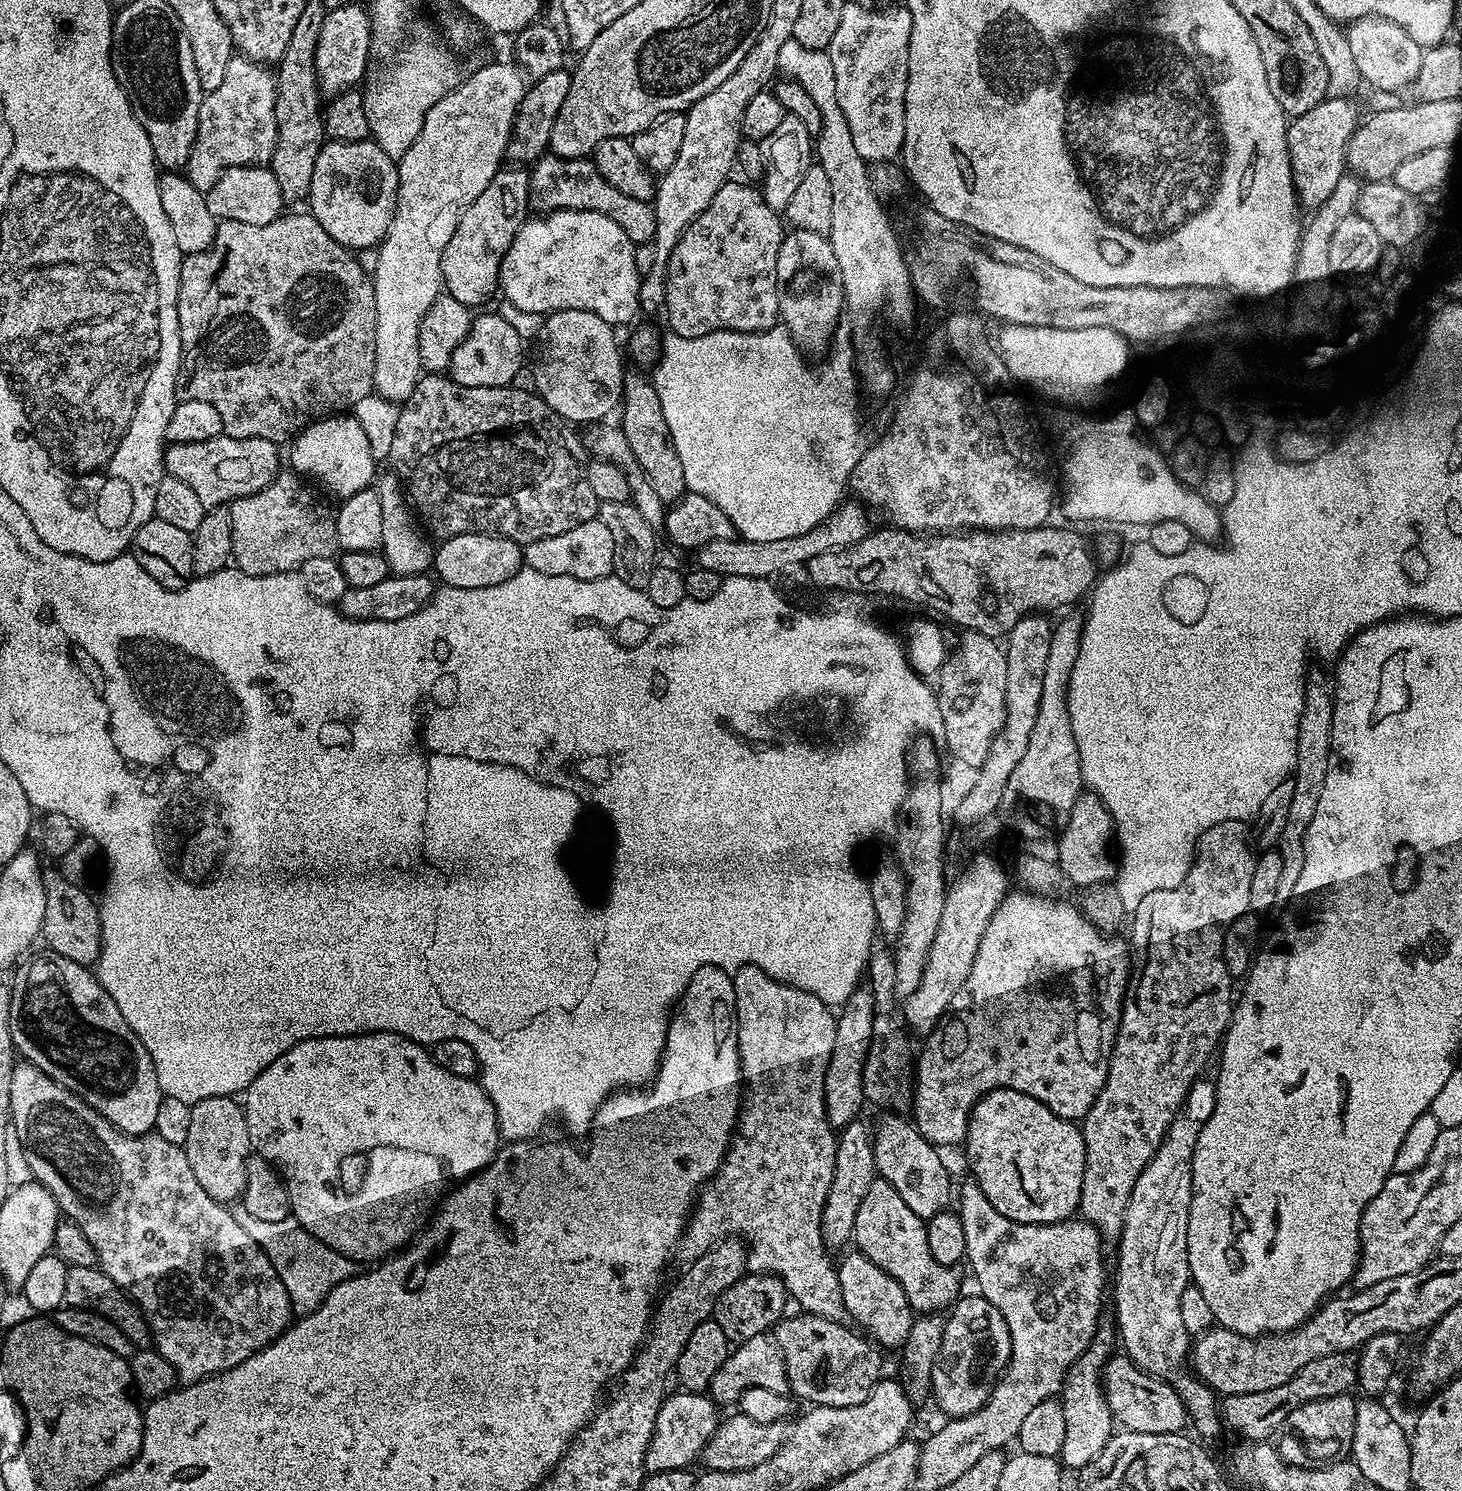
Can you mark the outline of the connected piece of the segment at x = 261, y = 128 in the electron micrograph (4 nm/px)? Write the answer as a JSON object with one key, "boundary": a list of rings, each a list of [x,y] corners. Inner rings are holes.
{"boundary":[[[239,54],[233,55],[230,66],[226,66],[226,75],[222,77],[222,86],[207,93],[200,104],[198,130],[192,153],[186,165],[188,181],[200,192],[208,192],[218,182],[225,168],[255,164],[264,166],[271,161],[276,149],[276,77],[271,67],[256,63]]]}

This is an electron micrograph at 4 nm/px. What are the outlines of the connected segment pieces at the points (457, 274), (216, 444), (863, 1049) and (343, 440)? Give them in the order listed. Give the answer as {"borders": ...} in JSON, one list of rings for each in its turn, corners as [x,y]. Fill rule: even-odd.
{"borders":[[[[505,167],[497,172],[490,186],[486,186],[486,190],[482,190],[482,194],[478,194],[478,198],[474,198],[474,202],[470,202],[470,206],[460,215],[450,242],[446,242],[440,263],[443,287],[447,295],[458,298],[458,302],[475,306],[482,303],[492,291],[497,291],[502,258],[506,250],[510,250],[520,225],[530,212],[528,177],[529,173],[523,167]]],[[[218,435],[214,438],[210,438],[206,442],[186,442],[185,444],[168,444],[164,450],[164,471],[169,476],[178,478],[182,482],[186,482],[186,486],[190,486],[190,490],[194,490],[194,494],[198,494],[199,500],[202,501],[202,506],[205,510],[210,508],[218,508],[221,506],[231,505],[234,500],[241,500],[243,496],[249,496],[255,492],[261,492],[270,481],[276,477],[281,471],[282,465],[280,465],[280,451],[281,449],[276,445],[273,440],[267,440],[266,438],[234,438],[233,436]]],[[[857,988],[839,1009],[834,1030],[834,1050],[830,1050],[830,1062],[825,1078],[825,1114],[836,1130],[843,1130],[852,1120],[861,1115],[860,1107],[866,1104],[864,1095],[864,1064],[868,1061],[868,1047],[874,1022],[878,1015],[876,1000],[866,990]]],[[[333,414],[313,421],[291,441],[290,447],[291,471],[307,479],[314,478],[340,500],[348,499],[369,487],[375,479],[376,473],[372,470],[375,460],[370,452],[368,439],[353,415]]]]}

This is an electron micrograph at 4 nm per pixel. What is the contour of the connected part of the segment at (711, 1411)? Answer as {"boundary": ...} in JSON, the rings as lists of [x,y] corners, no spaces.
{"boundary":[[[676,1390],[676,1393],[665,1395],[664,1405],[658,1410],[654,1434],[646,1450],[644,1471],[661,1472],[688,1468],[701,1459],[706,1442],[716,1432],[718,1423],[717,1405],[707,1395],[698,1392]]]}

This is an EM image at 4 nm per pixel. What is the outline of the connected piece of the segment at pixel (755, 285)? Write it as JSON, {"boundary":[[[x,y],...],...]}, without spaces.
{"boundary":[[[729,182],[720,187],[710,206],[686,226],[678,246],[668,256],[663,307],[666,312],[668,308],[669,329],[682,338],[698,338],[708,332],[764,332],[777,327],[780,311],[776,267],[778,246],[782,246],[786,228],[781,213],[768,205],[751,183],[743,183]]]}

